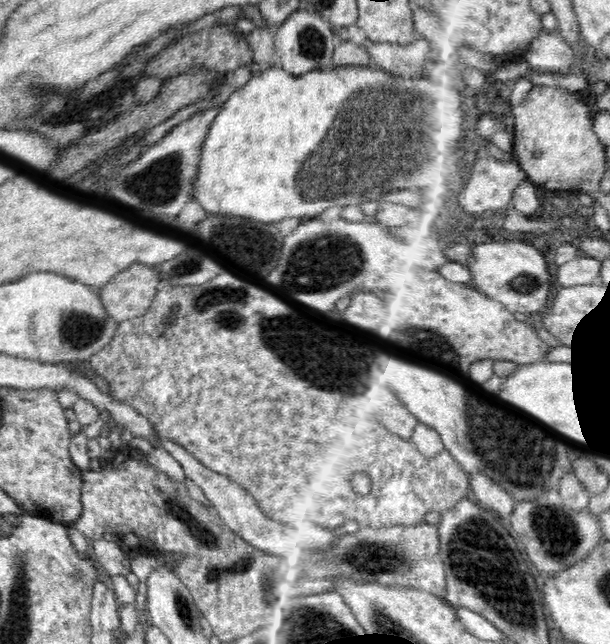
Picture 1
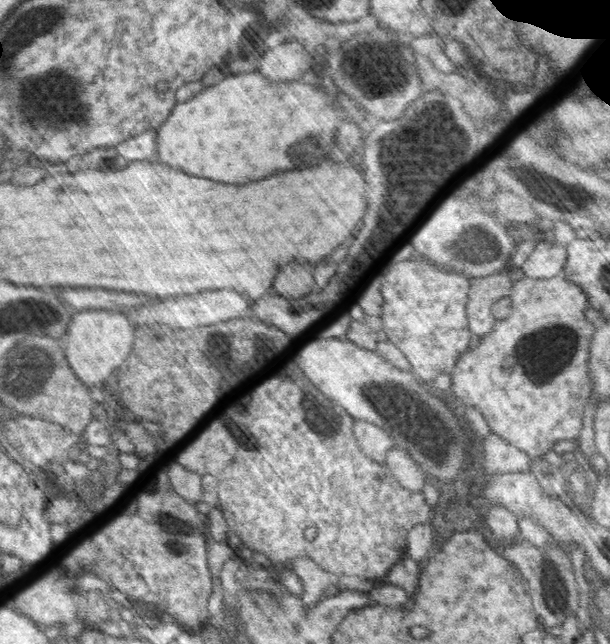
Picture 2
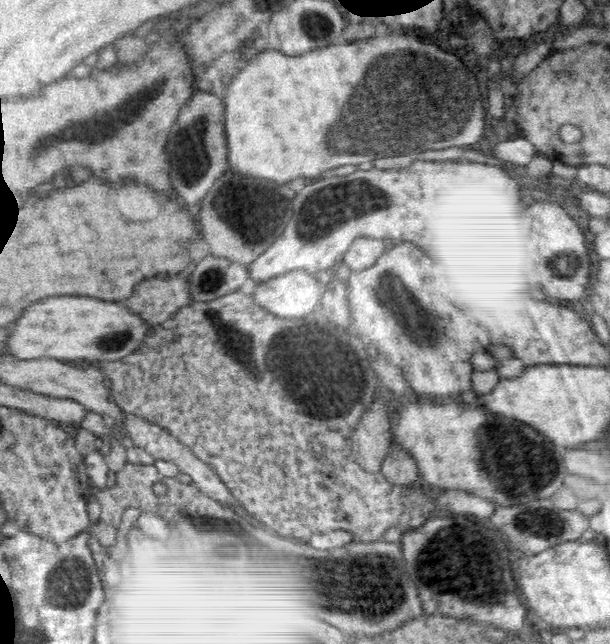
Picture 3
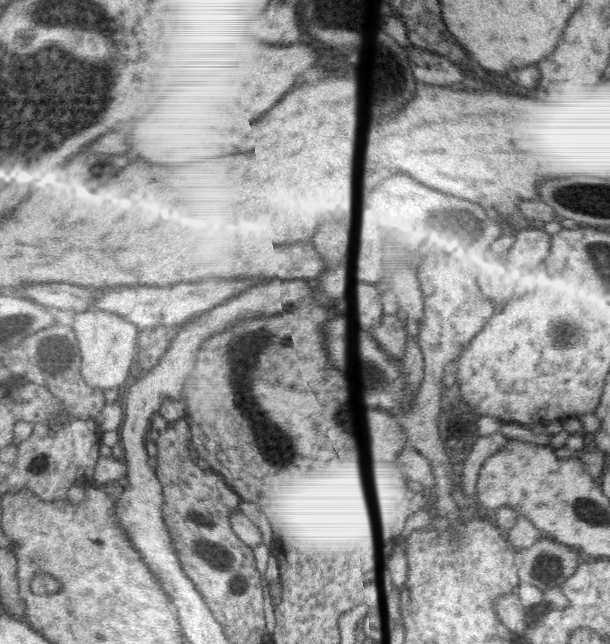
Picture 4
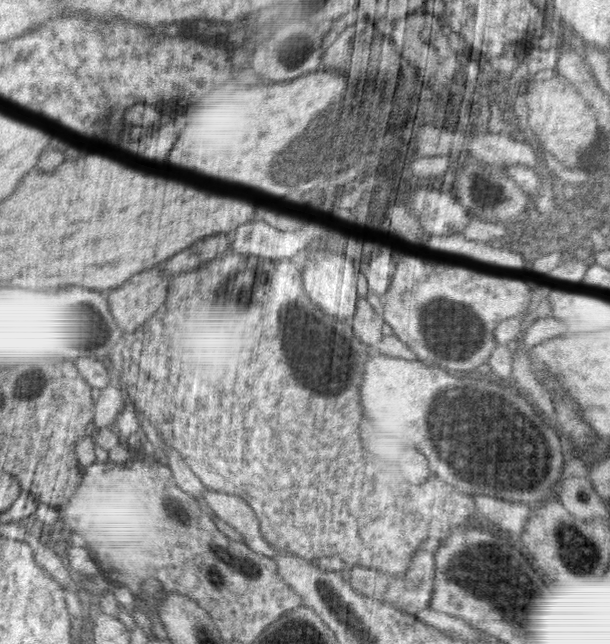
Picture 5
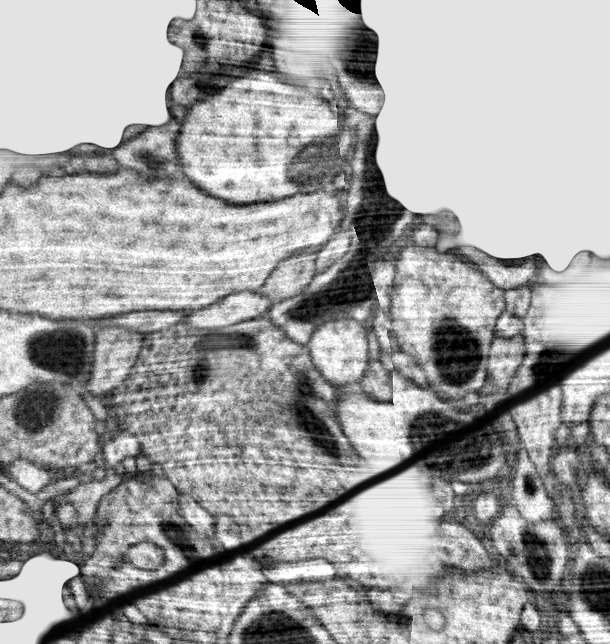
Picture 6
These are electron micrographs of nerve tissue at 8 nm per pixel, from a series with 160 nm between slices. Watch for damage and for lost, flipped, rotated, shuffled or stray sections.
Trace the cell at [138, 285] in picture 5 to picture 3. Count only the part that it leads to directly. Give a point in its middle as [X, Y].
[157, 300]

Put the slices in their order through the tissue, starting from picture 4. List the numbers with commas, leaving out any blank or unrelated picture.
4, 2, 6, 5, 1, 3

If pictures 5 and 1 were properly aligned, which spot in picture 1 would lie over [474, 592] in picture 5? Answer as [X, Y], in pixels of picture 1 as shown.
[472, 574]

